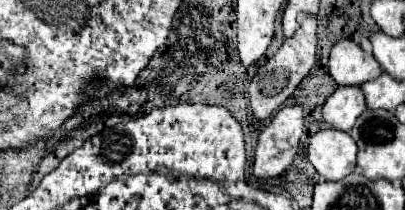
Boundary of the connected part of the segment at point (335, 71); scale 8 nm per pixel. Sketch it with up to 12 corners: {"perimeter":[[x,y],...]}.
{"perimeter":[[353,39],[329,53],[337,85],[363,85],[381,75],[371,53]]}

